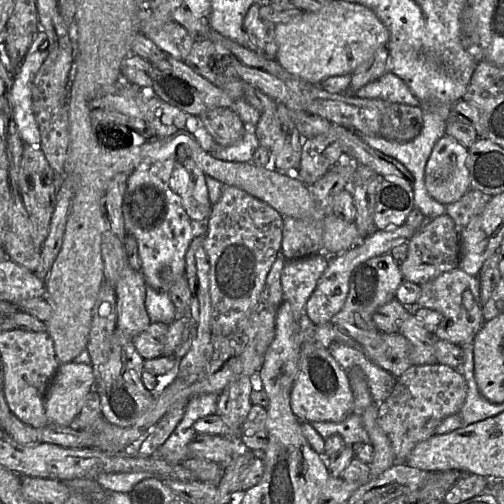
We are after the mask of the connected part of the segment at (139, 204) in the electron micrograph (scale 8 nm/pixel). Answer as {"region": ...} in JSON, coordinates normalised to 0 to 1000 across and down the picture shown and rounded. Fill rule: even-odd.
{"region":[[[353,290],[347,313],[286,319],[254,347],[242,405],[246,446],[250,462],[262,466],[274,482],[278,540],[294,569],[331,581],[353,554],[367,548],[369,502],[389,470],[409,466],[421,413],[409,347],[365,290]]]}

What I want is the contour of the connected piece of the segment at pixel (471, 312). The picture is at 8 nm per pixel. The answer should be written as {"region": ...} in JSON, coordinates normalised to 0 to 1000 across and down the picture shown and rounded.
{"region":[[[913,532],[875,544],[865,554],[835,567],[835,585],[825,611],[849,611],[877,625],[877,635],[861,661],[869,675],[883,675],[907,685],[938,681],[958,641],[952,558]]]}

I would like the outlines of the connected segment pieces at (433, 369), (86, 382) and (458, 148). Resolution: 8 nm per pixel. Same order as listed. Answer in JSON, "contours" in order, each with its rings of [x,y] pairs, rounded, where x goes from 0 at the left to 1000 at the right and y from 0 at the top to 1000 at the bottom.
{"contours":[[[[879,722],[815,726],[786,752],[776,782],[750,804],[750,843],[774,873],[788,917],[804,917],[819,891],[837,875],[863,863],[867,845],[889,825],[913,817],[927,782],[925,756],[909,734]]],[[[119,722],[89,782],[87,808],[95,843],[139,845],[173,784],[188,772],[190,752],[179,722]]],[[[883,266],[861,290],[843,331],[843,369],[871,403],[891,407],[911,399],[933,375],[927,333],[931,298]]]]}

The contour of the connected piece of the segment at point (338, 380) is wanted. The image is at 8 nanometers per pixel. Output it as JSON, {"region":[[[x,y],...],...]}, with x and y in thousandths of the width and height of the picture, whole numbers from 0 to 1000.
{"region":[[[631,679],[607,681],[595,700],[591,740],[575,782],[583,823],[597,837],[677,837],[700,819],[702,788],[688,738]]]}

